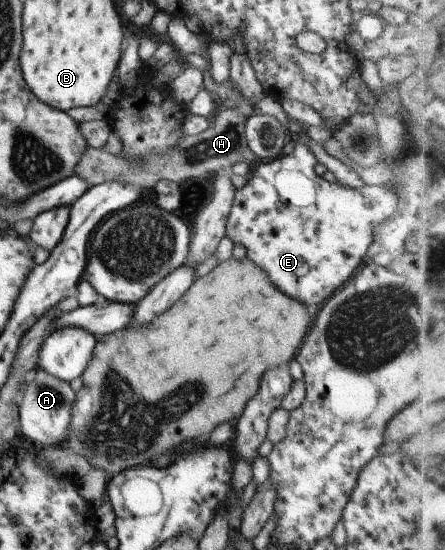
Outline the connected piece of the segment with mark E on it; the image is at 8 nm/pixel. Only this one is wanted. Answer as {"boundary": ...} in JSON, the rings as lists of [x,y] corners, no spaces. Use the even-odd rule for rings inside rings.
{"boundary":[[[304,134],[301,136],[293,141],[294,149],[289,155],[280,155],[269,162],[258,162],[246,185],[234,192],[224,235],[234,245],[240,244],[246,249],[247,260],[262,269],[272,285],[314,311],[366,261],[364,254],[373,241],[373,232],[384,221],[406,213],[411,193],[401,193],[384,185],[364,185],[351,189],[337,181],[325,181],[314,173],[316,159],[308,149],[308,139]]]}

